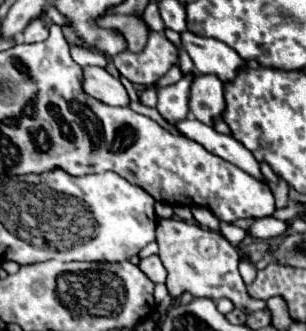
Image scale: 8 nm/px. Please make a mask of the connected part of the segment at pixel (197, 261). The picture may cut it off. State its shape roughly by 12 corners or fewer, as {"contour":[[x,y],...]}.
{"contour":[[160,218],[156,242],[170,298],[228,298],[266,308],[214,230]]}

